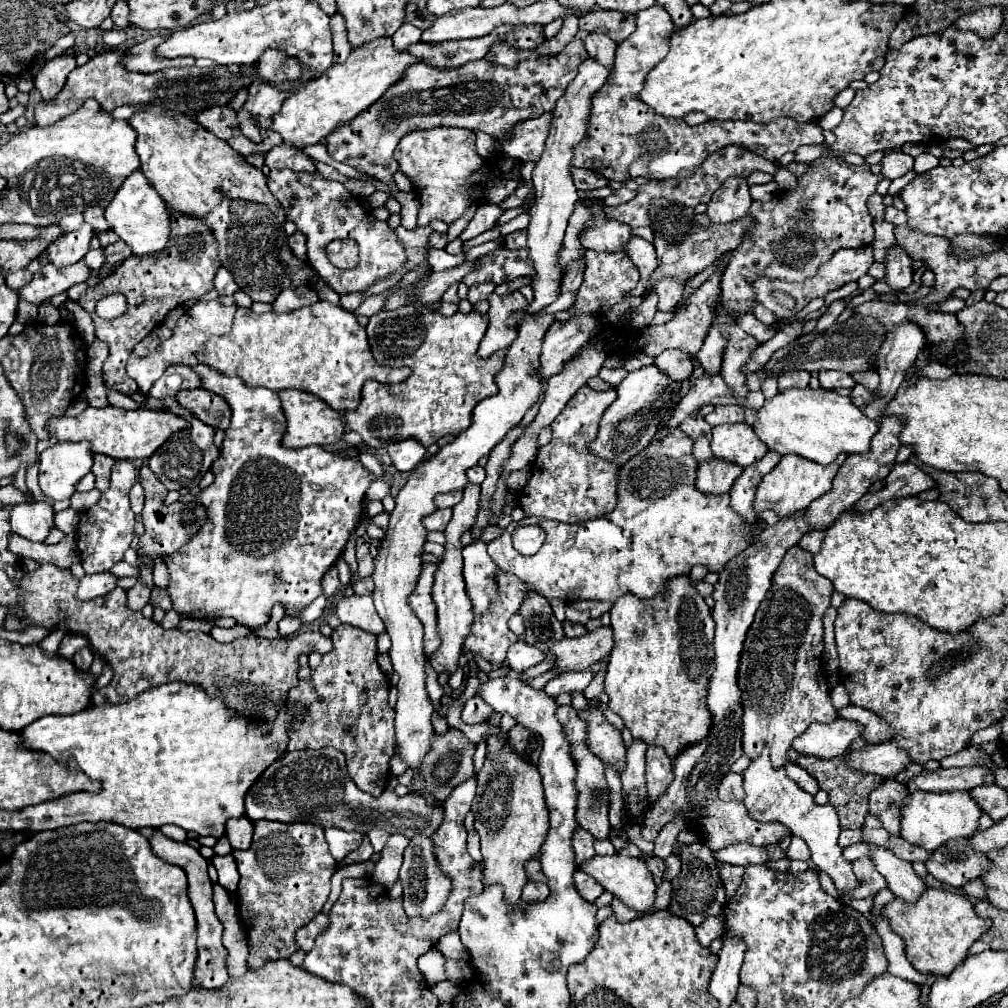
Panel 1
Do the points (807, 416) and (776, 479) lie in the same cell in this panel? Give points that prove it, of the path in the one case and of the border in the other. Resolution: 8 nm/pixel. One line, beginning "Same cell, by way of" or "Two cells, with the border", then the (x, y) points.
Two cells, with the border (783, 456), (789, 454), (799, 455), (820, 465), (831, 465), (837, 459), (837, 456), (843, 452), (847, 456)

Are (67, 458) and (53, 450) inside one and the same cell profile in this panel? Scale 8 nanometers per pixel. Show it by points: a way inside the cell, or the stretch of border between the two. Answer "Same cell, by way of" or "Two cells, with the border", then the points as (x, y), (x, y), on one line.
Same cell, by way of (60, 454)

